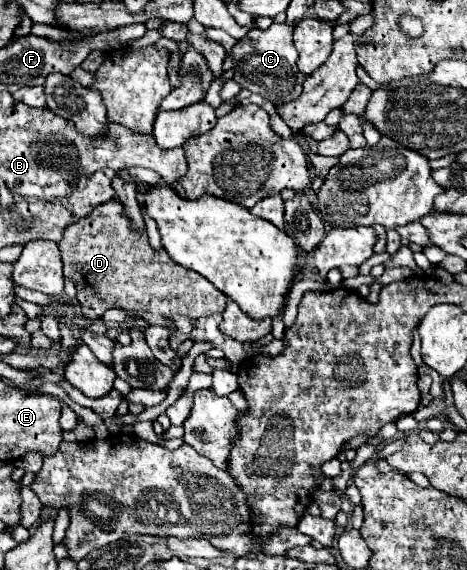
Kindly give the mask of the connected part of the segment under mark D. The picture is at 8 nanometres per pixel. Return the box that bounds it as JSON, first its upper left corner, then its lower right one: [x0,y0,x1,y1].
[58,201,226,319]

